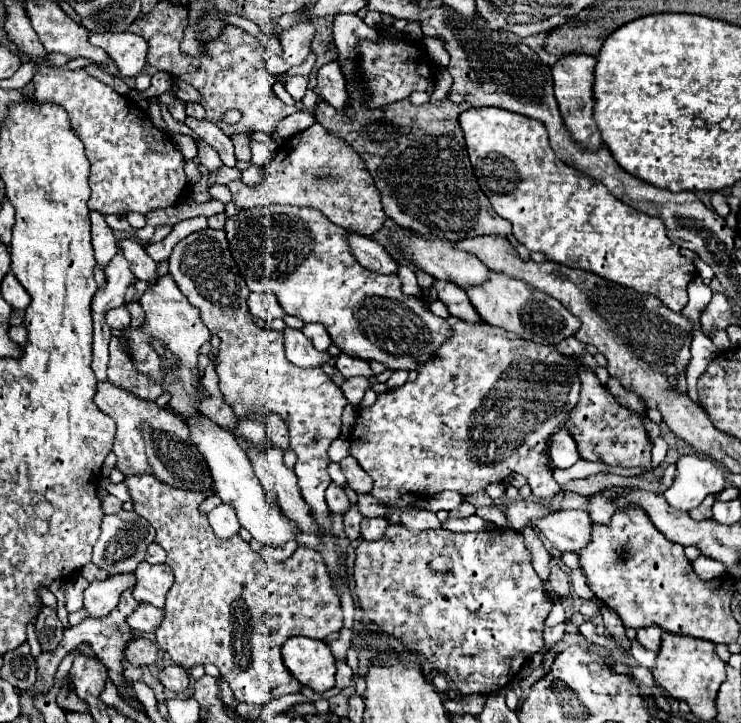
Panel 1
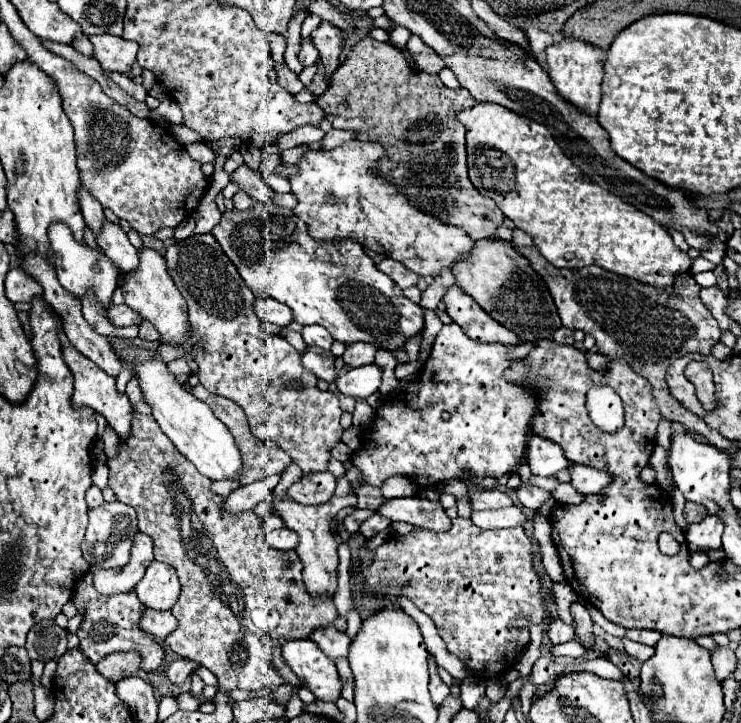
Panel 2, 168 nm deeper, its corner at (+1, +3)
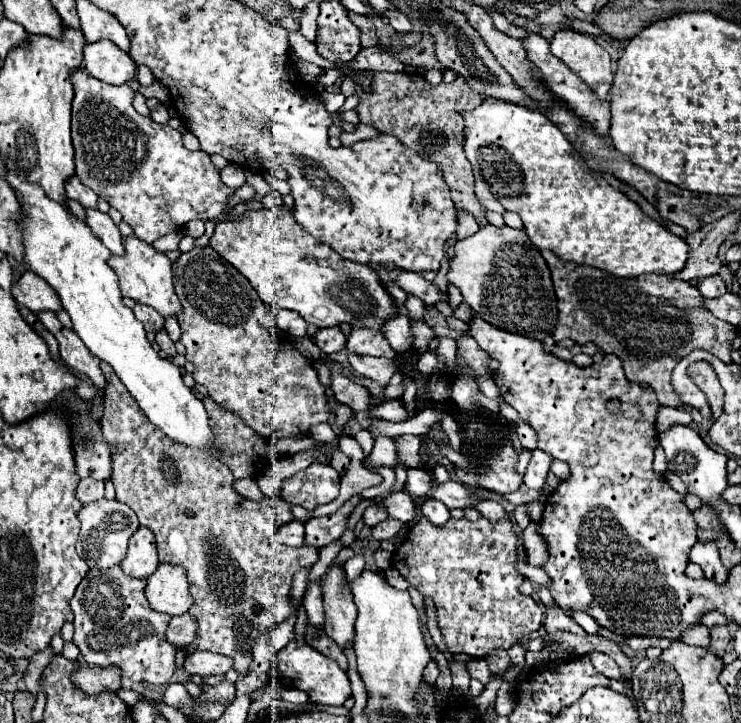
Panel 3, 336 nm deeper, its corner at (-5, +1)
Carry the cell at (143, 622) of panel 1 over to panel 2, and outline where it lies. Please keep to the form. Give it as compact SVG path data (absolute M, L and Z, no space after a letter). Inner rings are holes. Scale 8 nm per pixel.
M146 609L140 621L140 627L144 633L154 635L156 639L164 639L178 627L176 617L170 611L156 611L156 609Z

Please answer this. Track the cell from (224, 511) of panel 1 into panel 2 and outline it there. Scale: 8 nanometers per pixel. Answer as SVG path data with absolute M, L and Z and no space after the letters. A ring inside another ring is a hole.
M268 475L256 483L238 487L236 491L232 491L224 503L224 509L228 513L242 513L242 511L250 511L254 509L256 503L268 499L274 491L274 487L280 483L280 475Z

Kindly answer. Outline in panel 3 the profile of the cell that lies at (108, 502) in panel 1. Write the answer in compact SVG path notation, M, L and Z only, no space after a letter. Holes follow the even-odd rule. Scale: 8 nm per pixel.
M86 477L78 483L76 489L76 497L86 505L86 503L94 503L98 499L104 497L104 483L102 481L94 481L92 477Z

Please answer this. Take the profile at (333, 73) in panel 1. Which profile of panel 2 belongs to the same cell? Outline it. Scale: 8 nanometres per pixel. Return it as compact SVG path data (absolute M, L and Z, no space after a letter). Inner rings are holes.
M322 21L320 27L312 33L312 41L320 53L320 61L326 67L328 75L332 75L332 71L338 69L338 59L342 53L342 39L344 39L344 33L328 21Z

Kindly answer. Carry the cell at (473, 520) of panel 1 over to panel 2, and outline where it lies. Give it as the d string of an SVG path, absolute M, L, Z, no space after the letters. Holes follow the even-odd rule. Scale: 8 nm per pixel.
M420 495L404 499L388 499L388 503L382 505L376 513L388 517L390 521L406 521L410 525L426 527L432 531L446 531L450 527L446 511Z

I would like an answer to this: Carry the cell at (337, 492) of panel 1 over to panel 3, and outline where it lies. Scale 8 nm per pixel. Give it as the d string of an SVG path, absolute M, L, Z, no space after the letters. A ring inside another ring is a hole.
M314 463L308 469L284 481L280 497L292 505L300 505L312 511L316 505L334 501L338 497L338 489L338 471L326 463Z

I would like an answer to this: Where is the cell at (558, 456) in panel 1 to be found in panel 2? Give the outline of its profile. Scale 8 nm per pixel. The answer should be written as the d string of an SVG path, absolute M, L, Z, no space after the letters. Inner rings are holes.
M530 435L528 439L526 461L532 475L554 475L570 465L570 461L564 457L562 449L556 443L536 435Z

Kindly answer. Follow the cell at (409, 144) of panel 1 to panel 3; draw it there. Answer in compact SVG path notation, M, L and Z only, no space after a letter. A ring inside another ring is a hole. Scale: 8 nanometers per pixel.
M372 73L372 91L364 91L356 77L346 75L340 91L346 97L356 95L360 99L354 109L360 123L398 137L406 147L416 149L420 157L434 161L442 171L456 209L472 213L480 229L488 225L486 207L474 195L474 175L464 155L464 121L460 115L460 109L476 109L482 103L480 93L474 93L462 77L456 77L452 83L430 85L420 73Z

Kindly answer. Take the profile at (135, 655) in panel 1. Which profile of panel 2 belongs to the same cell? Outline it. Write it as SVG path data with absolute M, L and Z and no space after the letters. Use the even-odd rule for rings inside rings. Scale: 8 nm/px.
M126 651L126 653L112 653L100 659L100 663L96 663L96 671L100 671L100 675L116 683L120 679L132 677L138 671L138 665L140 665L140 655Z

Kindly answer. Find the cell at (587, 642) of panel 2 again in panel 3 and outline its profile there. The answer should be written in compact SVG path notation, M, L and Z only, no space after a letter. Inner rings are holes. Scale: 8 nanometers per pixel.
M590 651L586 653L586 657L590 657L590 661L596 665L596 669L606 675L608 679L618 679L618 681L624 681L626 677L620 673L616 661L612 657L608 657L606 653L600 653L600 651Z

